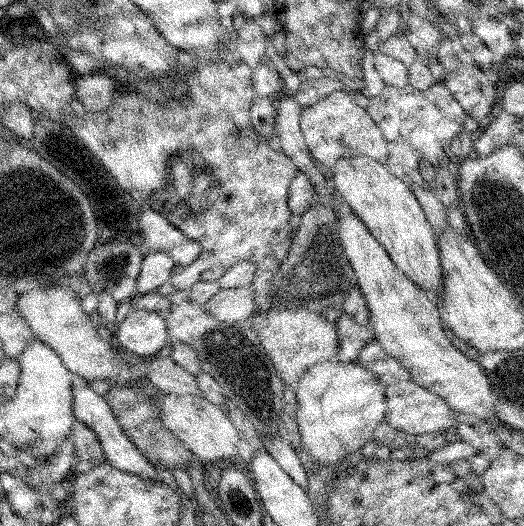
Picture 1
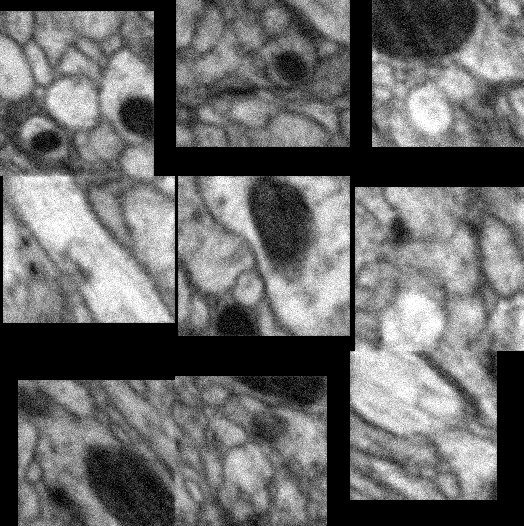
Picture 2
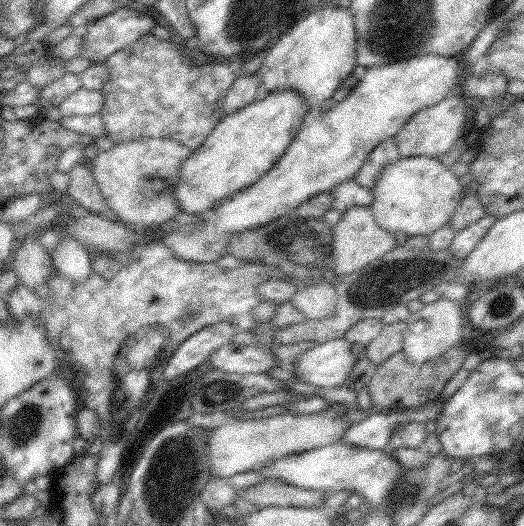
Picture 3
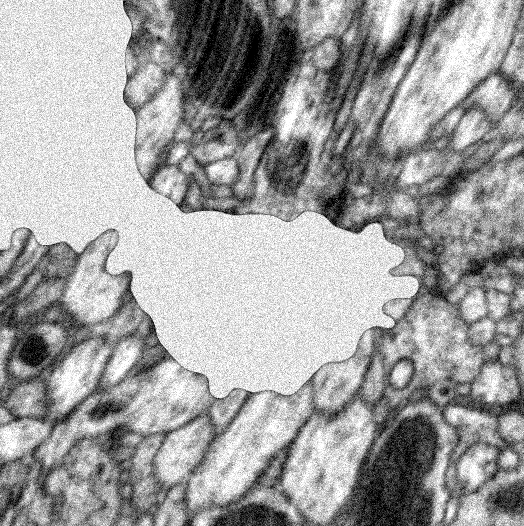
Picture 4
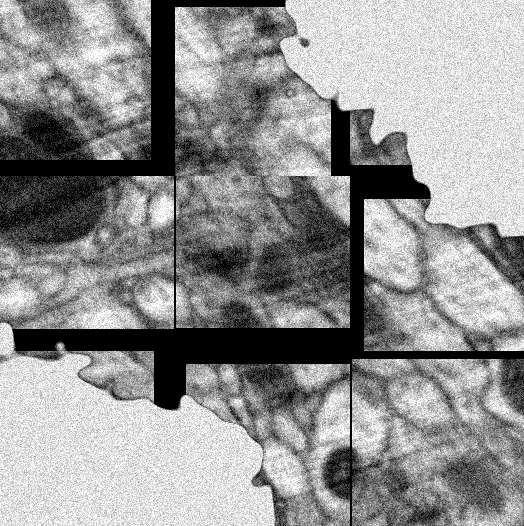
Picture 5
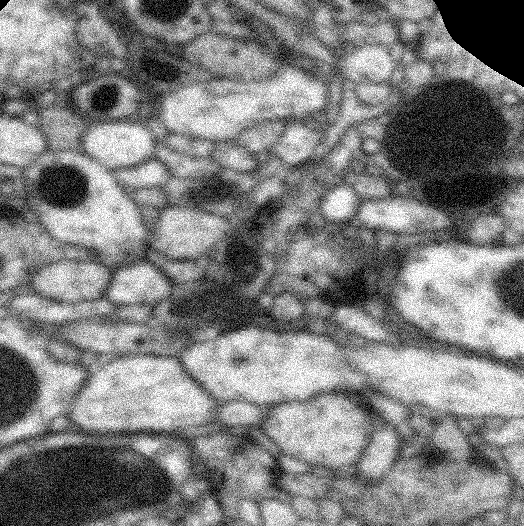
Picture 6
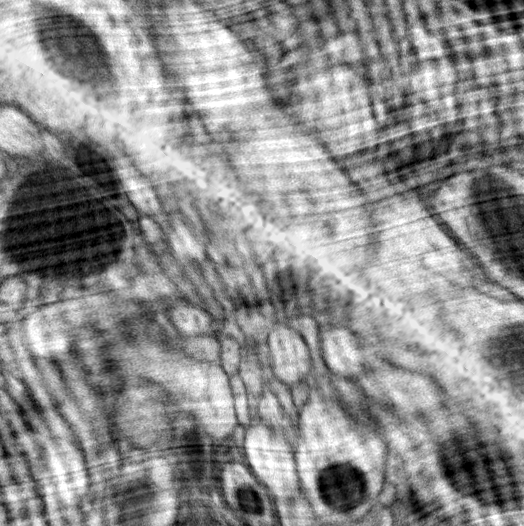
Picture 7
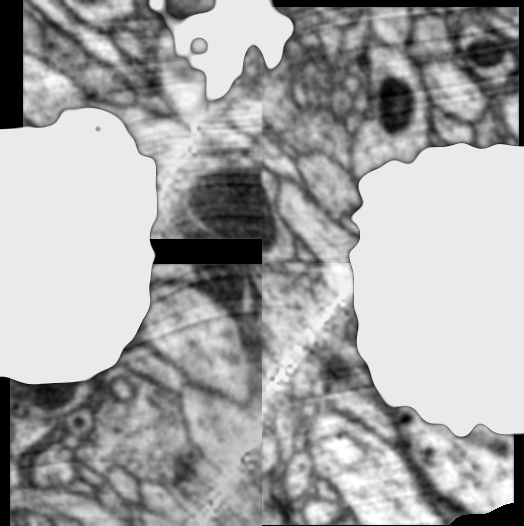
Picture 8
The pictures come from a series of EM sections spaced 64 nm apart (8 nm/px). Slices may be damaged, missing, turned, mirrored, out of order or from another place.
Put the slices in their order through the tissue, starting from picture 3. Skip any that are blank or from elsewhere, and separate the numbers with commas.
3, 1, 4, 8, 5, 6, 7, 2

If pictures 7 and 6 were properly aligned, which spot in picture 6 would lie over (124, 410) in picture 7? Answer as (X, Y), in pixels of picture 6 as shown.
(255, 49)

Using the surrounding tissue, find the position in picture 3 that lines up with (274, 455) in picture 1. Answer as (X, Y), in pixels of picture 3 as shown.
(455, 260)

